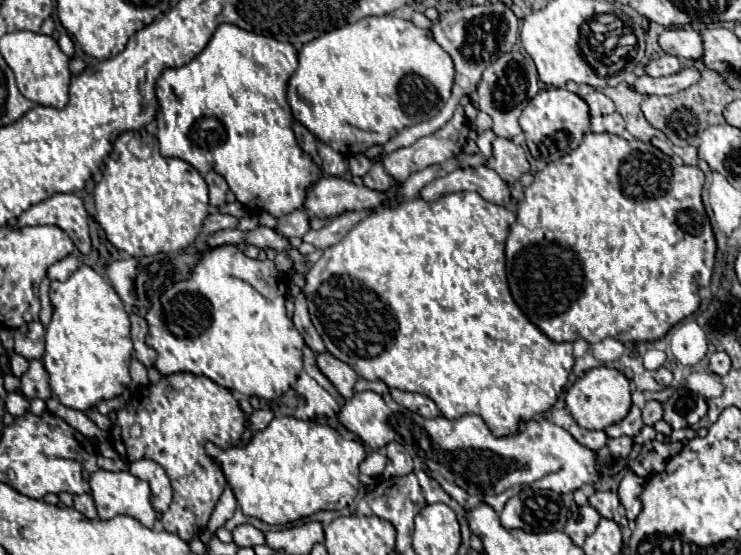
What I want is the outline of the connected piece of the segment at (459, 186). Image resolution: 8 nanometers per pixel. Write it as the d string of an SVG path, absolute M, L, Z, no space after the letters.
M480 165L478 169L456 169L446 177L438 177L422 189L420 197L424 201L438 201L444 195L460 191L478 191L486 201L496 205L506 205L510 201L508 185L486 165Z

